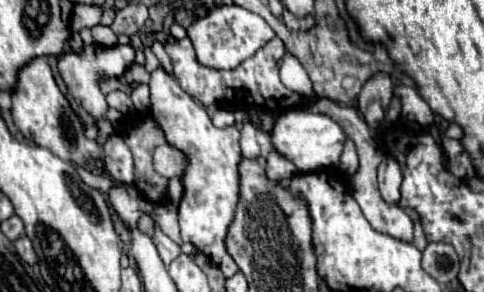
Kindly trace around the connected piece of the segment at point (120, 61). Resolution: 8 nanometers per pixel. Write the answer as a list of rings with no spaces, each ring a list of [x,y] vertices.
[[[129,44],[127,46],[113,46],[113,48],[85,46],[85,52],[83,54],[71,52],[71,54],[59,56],[59,72],[61,72],[61,78],[67,84],[67,88],[71,90],[73,98],[79,100],[81,106],[95,116],[97,126],[99,126],[99,138],[97,140],[101,144],[113,134],[113,126],[103,118],[105,112],[107,112],[107,102],[105,102],[103,92],[99,90],[99,82],[103,78],[117,78],[117,76],[121,76],[133,62],[135,62],[135,50]]]

